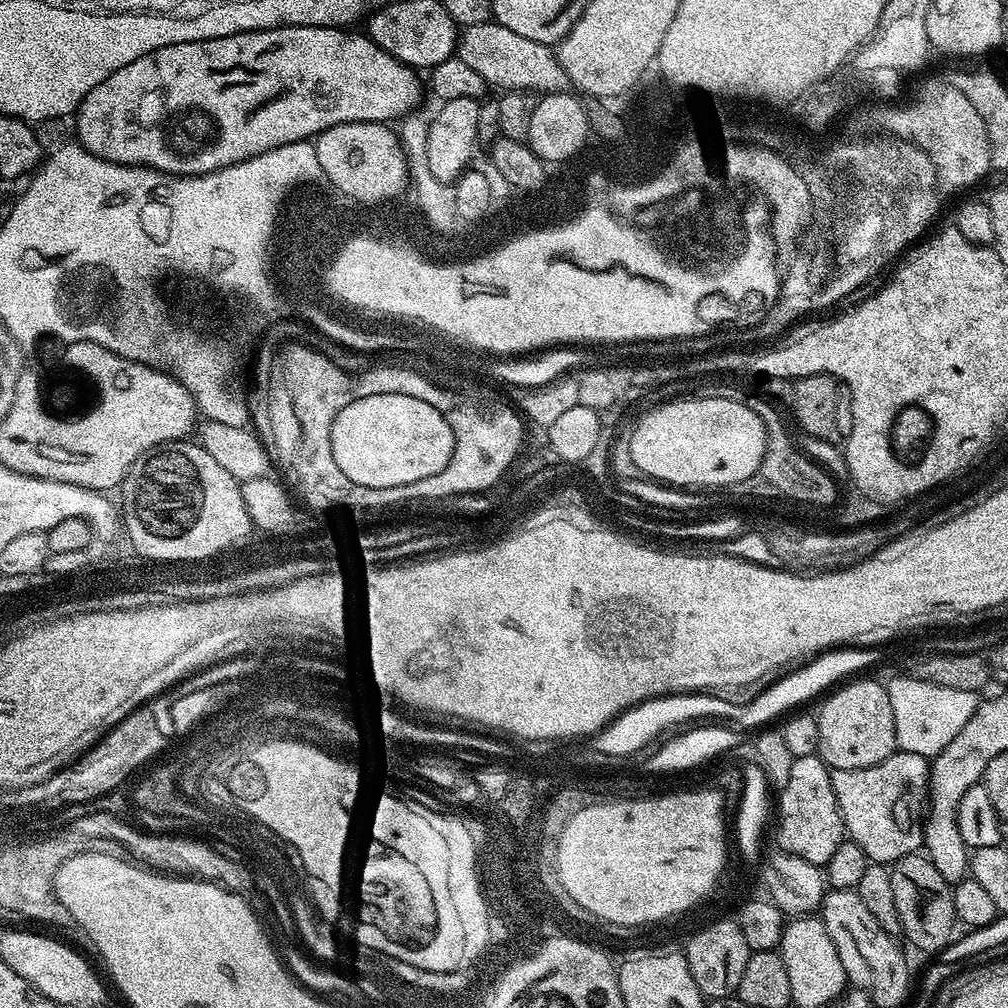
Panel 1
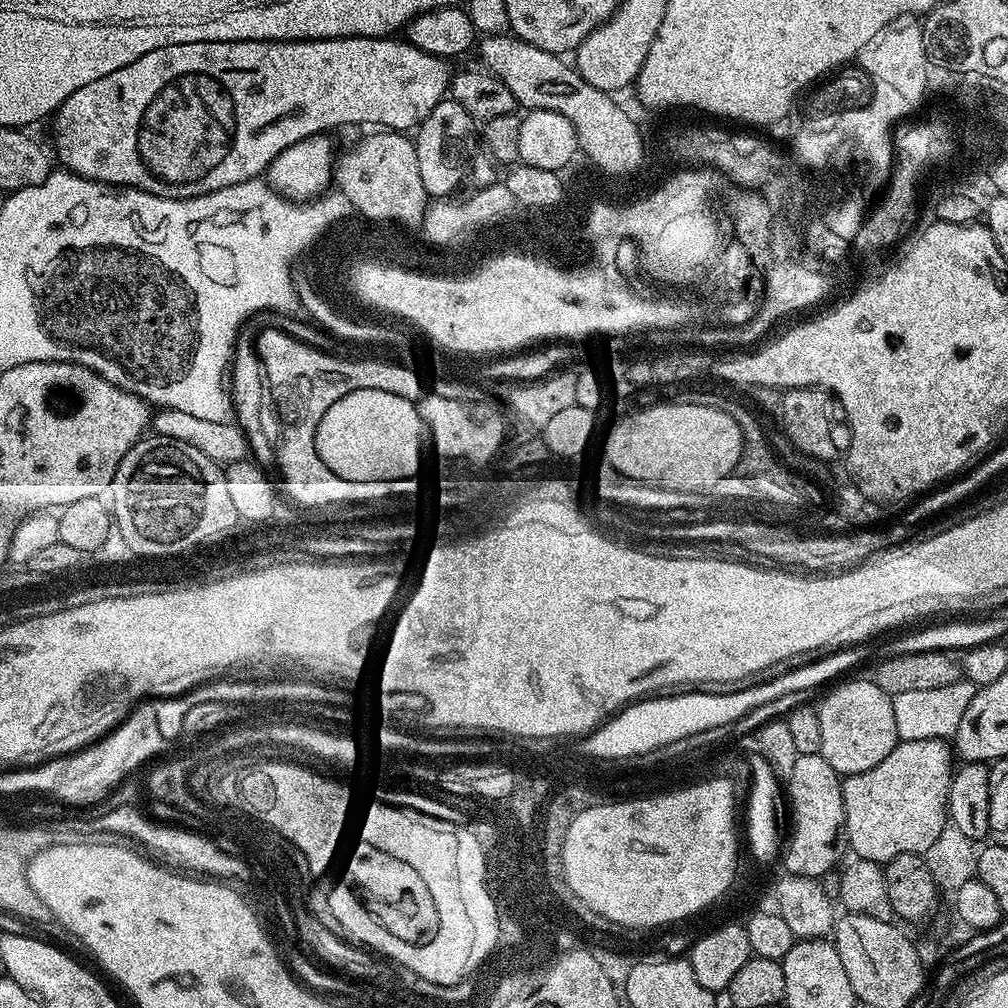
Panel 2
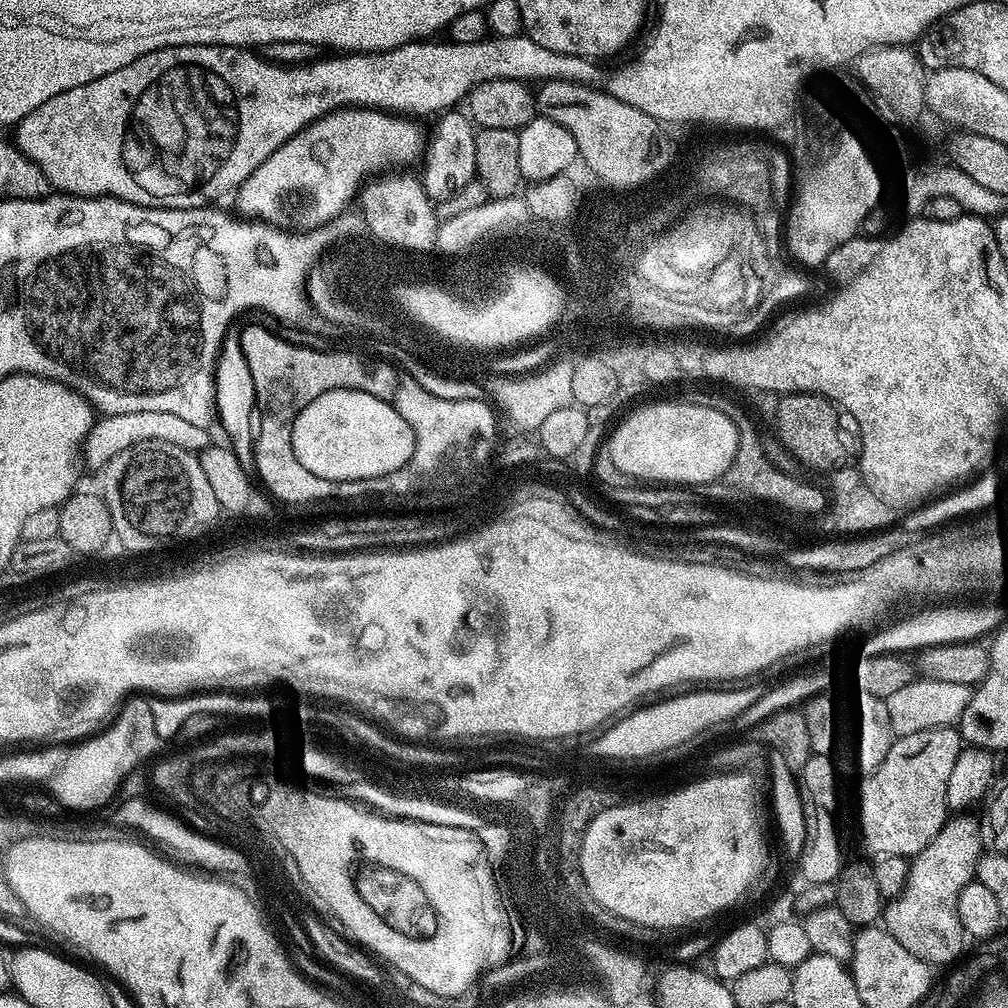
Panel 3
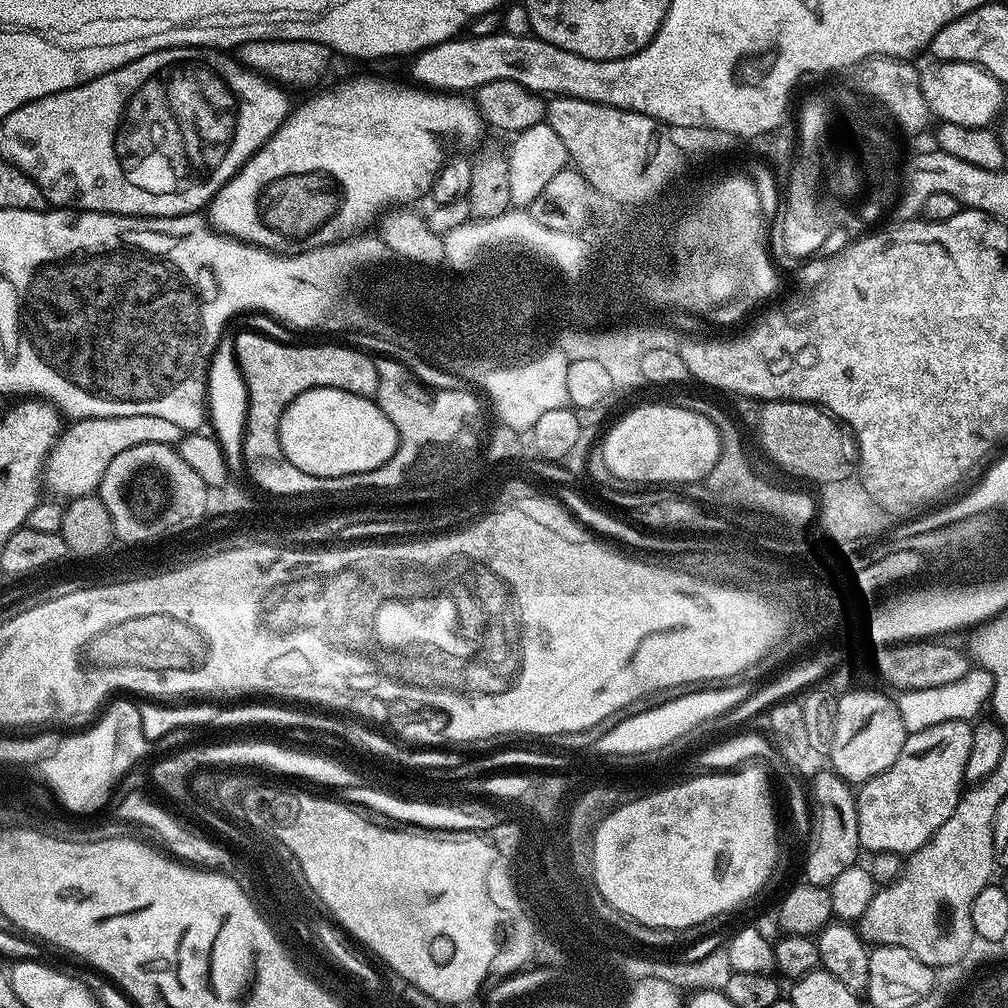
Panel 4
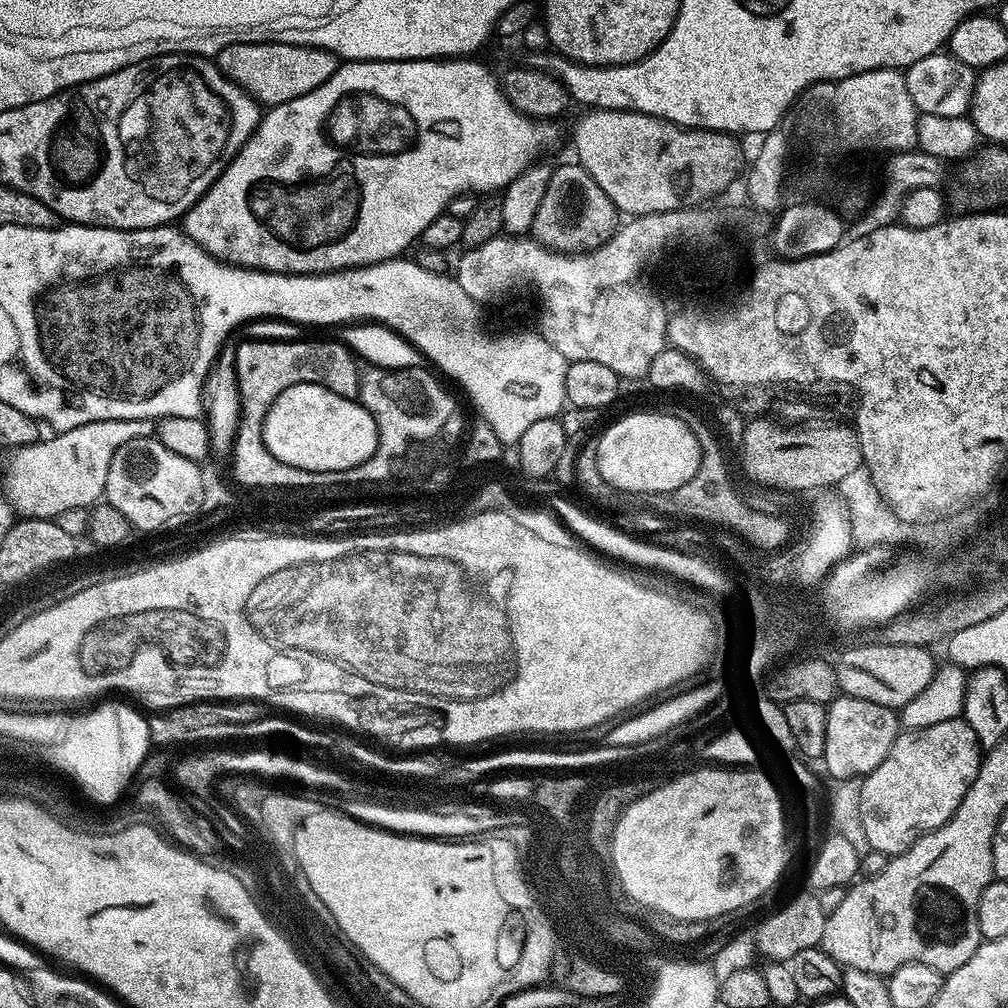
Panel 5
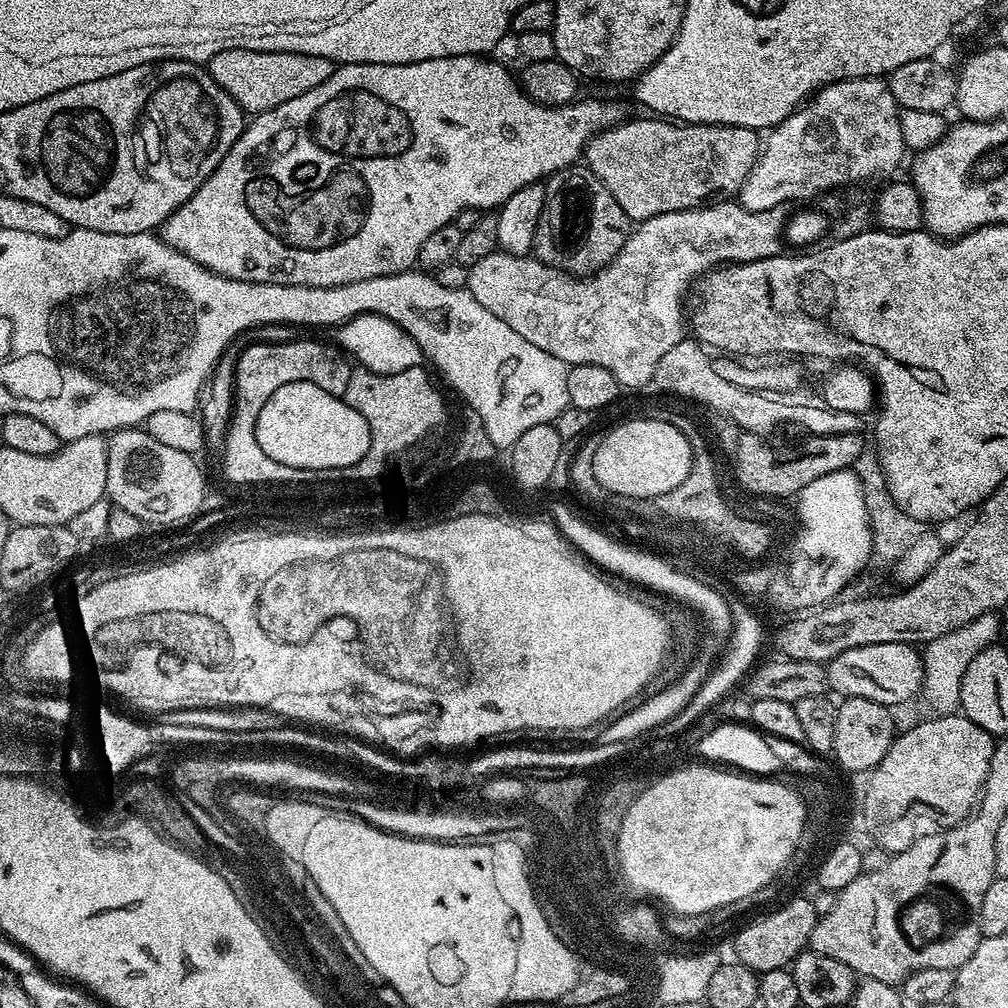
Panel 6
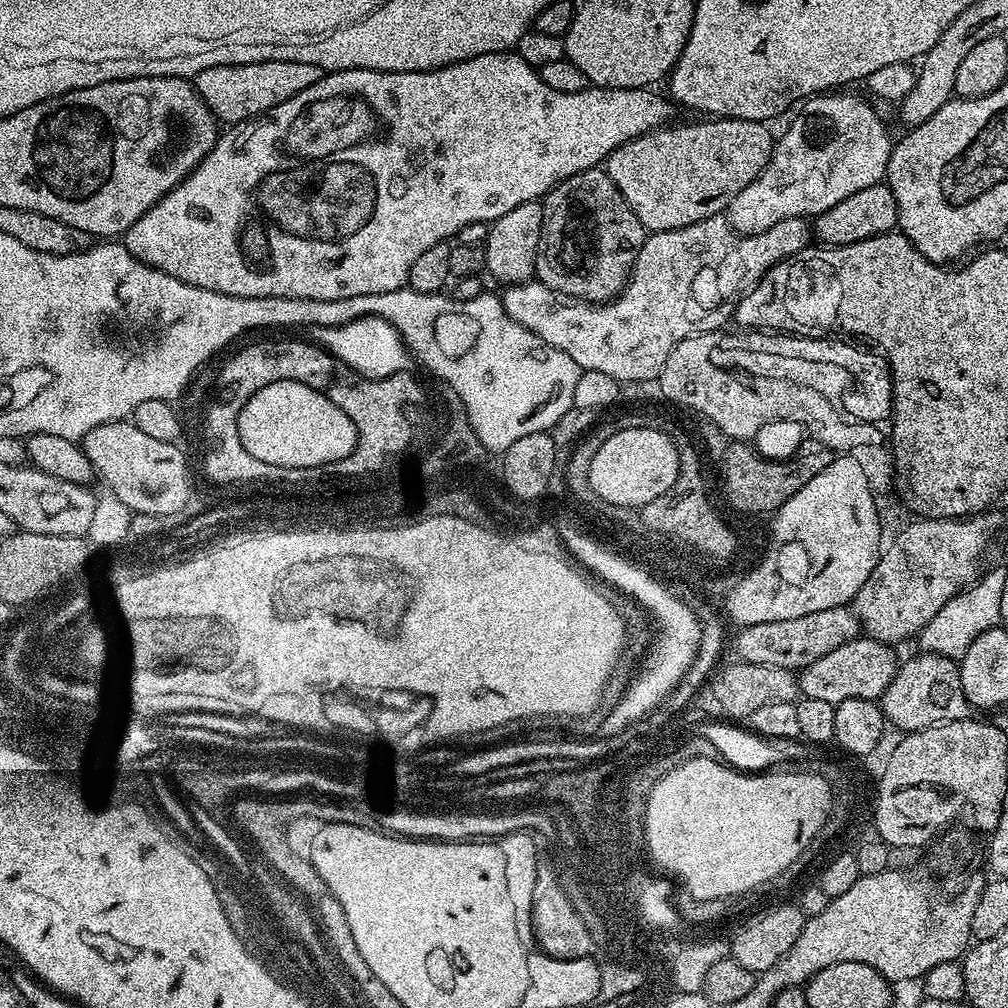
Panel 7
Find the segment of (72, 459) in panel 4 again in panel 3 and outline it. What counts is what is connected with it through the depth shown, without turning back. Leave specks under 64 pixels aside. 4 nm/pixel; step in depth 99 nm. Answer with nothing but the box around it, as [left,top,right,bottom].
[82,410,210,470]

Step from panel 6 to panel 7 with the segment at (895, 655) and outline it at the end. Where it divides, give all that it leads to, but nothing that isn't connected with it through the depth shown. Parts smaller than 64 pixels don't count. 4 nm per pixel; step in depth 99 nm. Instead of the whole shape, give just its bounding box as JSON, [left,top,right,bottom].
[799,638,898,705]

